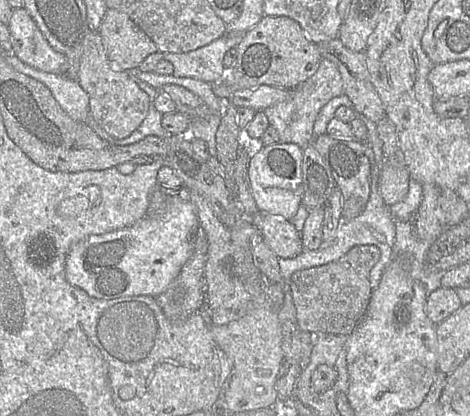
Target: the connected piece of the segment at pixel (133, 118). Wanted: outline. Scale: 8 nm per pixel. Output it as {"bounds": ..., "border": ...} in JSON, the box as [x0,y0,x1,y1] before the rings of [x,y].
{"bounds":[75,31,149,138],"border":[[[91,31],[85,39],[75,79],[89,96],[90,118],[113,138],[130,136],[146,118],[149,110],[148,95],[134,83],[130,72],[111,64],[98,32]]]}

